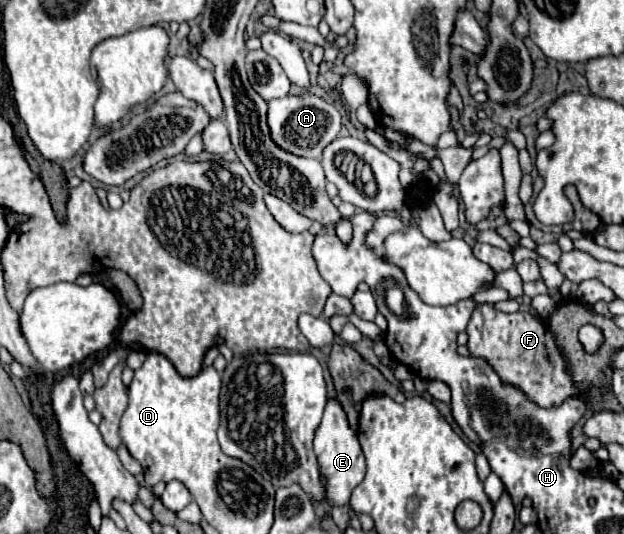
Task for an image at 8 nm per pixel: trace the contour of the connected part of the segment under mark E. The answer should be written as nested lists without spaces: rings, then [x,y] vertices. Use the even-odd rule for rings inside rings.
[[[337,399],[327,401],[323,421],[315,431],[313,449],[315,449],[315,455],[319,459],[321,473],[327,481],[327,499],[335,505],[347,505],[349,497],[351,497],[351,491],[363,481],[365,455],[363,455],[363,451],[359,447],[359,439],[357,439],[355,431],[349,427],[347,415],[345,415],[345,411],[343,411],[343,407]]]

